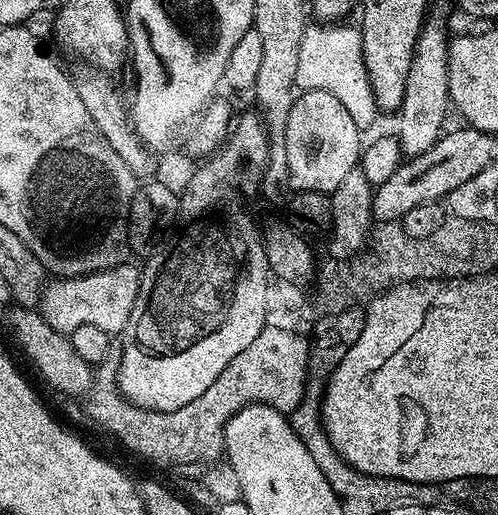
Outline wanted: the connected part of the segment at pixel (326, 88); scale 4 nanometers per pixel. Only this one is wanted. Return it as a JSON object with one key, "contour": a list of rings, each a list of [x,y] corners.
{"contour":[[[313,22],[306,27],[303,42],[299,42],[299,66],[295,70],[295,78],[298,89],[335,94],[335,98],[347,106],[347,114],[355,118],[355,126],[368,130],[379,117],[379,109],[363,62],[361,33],[356,27],[348,28],[347,25],[345,22]]]}

